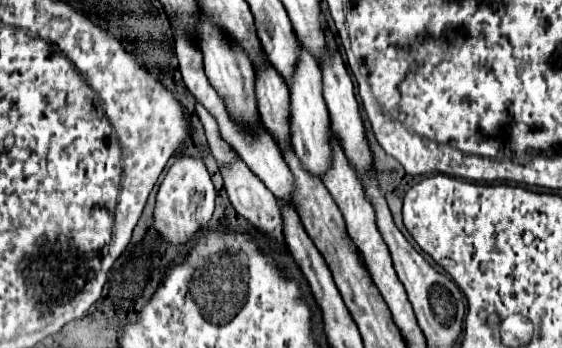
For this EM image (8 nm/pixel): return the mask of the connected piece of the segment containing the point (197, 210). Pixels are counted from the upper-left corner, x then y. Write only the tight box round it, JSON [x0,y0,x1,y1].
[154,155,216,245]

